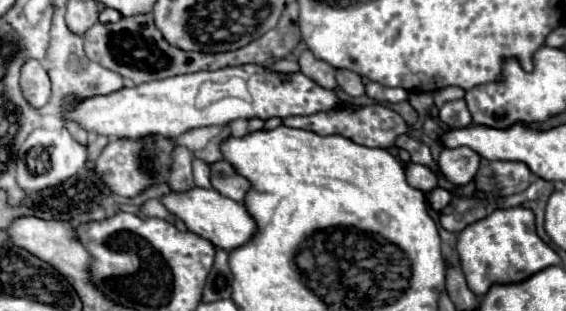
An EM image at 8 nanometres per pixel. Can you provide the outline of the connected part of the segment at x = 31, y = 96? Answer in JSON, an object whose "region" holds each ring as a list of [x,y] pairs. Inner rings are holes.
{"region":[[[30,59],[22,67],[22,93],[32,107],[42,107],[50,101],[50,77],[40,61]]]}

